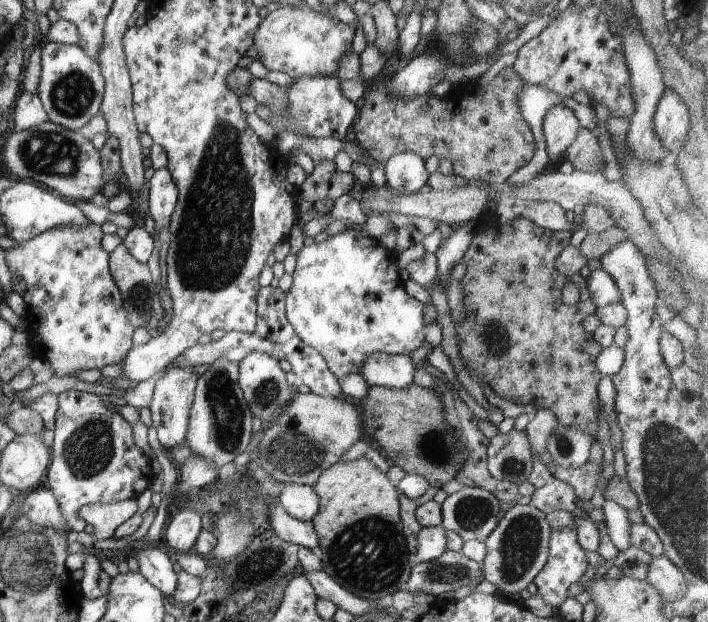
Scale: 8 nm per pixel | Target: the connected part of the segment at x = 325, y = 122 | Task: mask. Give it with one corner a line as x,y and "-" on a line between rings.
301,76
287,90
287,110
282,115
273,115
270,125
276,136
282,131
291,130
298,135
325,139
334,137
346,141
346,133
353,126
359,107
348,100
340,86
341,79
336,76

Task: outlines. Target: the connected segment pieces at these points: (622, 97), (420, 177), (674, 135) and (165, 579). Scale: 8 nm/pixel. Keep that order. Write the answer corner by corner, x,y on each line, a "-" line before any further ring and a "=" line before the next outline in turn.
572,2
564,11
560,11
548,27
518,50
512,68
525,83
541,86
562,98
570,98
574,92
584,90
590,95
592,103
600,103
610,112
610,117
630,120
634,114
631,74
623,53
622,37
610,31
607,16
594,4
580,6
=
413,152
396,153
384,164
385,186
400,195
422,190
430,176
424,166
425,160
=
663,91
653,116
653,127
662,146
670,151
683,147
691,118
687,102
674,91
=
140,545
134,551
134,556
139,562
142,576
163,592
165,597
172,596
177,587
177,573
174,571
174,563
170,556
160,550
158,546

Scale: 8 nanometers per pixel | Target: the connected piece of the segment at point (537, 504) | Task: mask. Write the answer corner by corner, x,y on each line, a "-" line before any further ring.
552,479
534,490
530,504
545,515
552,511
568,511
575,514
579,509
574,489
560,479

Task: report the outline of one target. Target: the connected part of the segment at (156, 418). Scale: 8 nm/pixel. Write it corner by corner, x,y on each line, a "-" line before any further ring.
172,367
166,371
156,382
153,397
147,406
150,409
154,428
160,444
166,450
176,450
185,444
189,425
189,414
195,399
197,385
197,372
194,367

